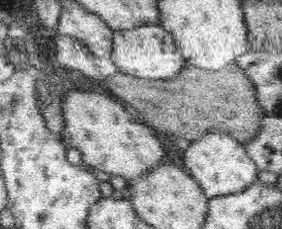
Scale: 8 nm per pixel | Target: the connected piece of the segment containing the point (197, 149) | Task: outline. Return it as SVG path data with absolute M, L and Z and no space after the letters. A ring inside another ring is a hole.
M207 131L203 137L191 142L191 147L185 150L183 163L189 174L201 182L201 188L210 198L244 191L249 185L259 181L261 173L243 143L225 131Z

